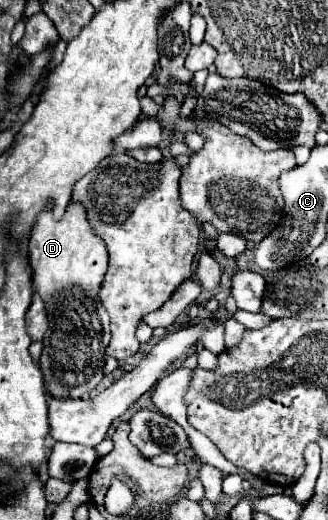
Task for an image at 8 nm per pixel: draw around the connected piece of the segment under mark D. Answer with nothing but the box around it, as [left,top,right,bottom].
[27,201,111,397]

